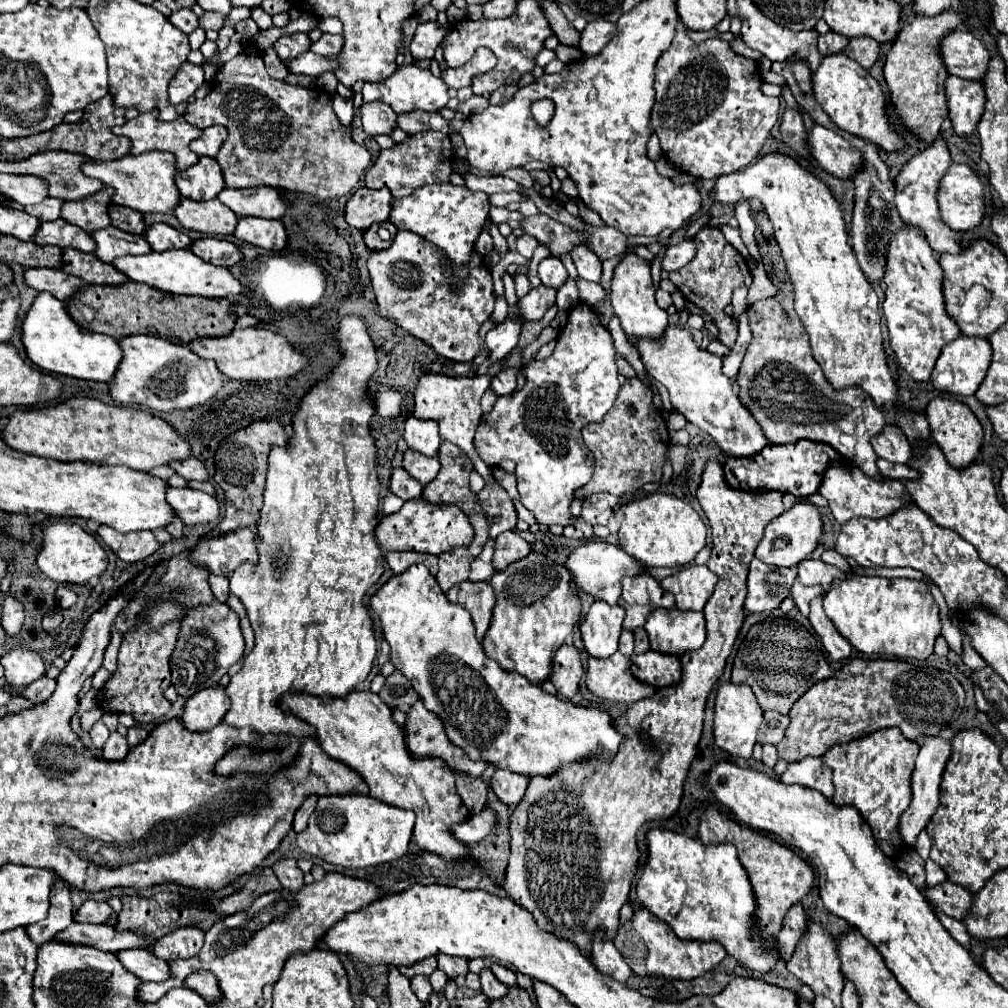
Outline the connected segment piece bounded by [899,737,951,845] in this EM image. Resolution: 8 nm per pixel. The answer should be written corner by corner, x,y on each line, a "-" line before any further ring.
925,737
919,755
917,755
917,765
911,777
911,789
913,789
913,801
907,809
907,813
903,813
903,819
899,823
901,833
903,833
903,841
907,845
915,845
917,835
925,829
925,825
929,823
929,819
933,817
937,805
939,805
939,785
941,785
941,775
943,769
947,765
947,759
951,757
951,741
943,741
941,737

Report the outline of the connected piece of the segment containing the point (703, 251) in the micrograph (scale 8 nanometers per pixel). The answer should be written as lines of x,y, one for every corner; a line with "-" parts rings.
705,227
695,235
695,243
697,243
697,255
691,263
687,263
683,269
679,271
671,271
669,279
677,285
677,289
683,293
683,297
689,303
695,303
699,309
703,309
707,315
713,317
719,335
717,339
725,345
725,347
733,347
735,337
737,337
737,319
725,315
725,307
731,303
731,295
735,287
751,287
751,269
747,267
745,257
741,257
741,253
729,245
725,241
725,237
721,235
721,231
717,227

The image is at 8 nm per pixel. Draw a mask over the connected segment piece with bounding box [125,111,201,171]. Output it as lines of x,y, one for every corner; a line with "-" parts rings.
157,111
139,113
135,119
125,123
125,137
129,137
133,141
131,155
143,155
149,151
167,151
167,153
173,153
177,157
179,171
185,171
199,161
199,155
189,149
189,143
199,137
199,131
201,131
199,127
187,123
183,117
179,117
175,121
161,121
161,119
157,119

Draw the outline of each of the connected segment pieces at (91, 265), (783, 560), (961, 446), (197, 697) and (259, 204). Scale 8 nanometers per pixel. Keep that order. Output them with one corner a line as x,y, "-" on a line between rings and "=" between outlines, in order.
65,249
63,255
63,271
81,277
85,283
99,283
99,285
121,285
127,283
129,277
119,273
109,263
99,261
93,253
83,253
79,249
=
797,501
791,509
787,509
779,517
775,517
775,521
771,521
765,527
763,539
755,549
755,557
759,557
763,563
779,565
779,567
797,565
799,561
811,557
811,553
817,547
817,541
819,541
821,533
823,533
823,521
821,521
819,509
815,505
811,505
811,503
=
935,397
927,405
925,413
927,413
927,421
929,421
929,427
931,427
933,441
939,445
939,449
945,453
947,461
955,469
965,469
967,465
977,461
977,457
981,453
981,445
983,445
983,427
965,403
945,399
945,397
=
207,687
185,701
181,719
189,731
207,731
219,725
227,711
229,711
229,701
225,689
=
275,187
253,189
223,189
217,199
227,205
237,217
265,217
281,219
287,211
287,201

